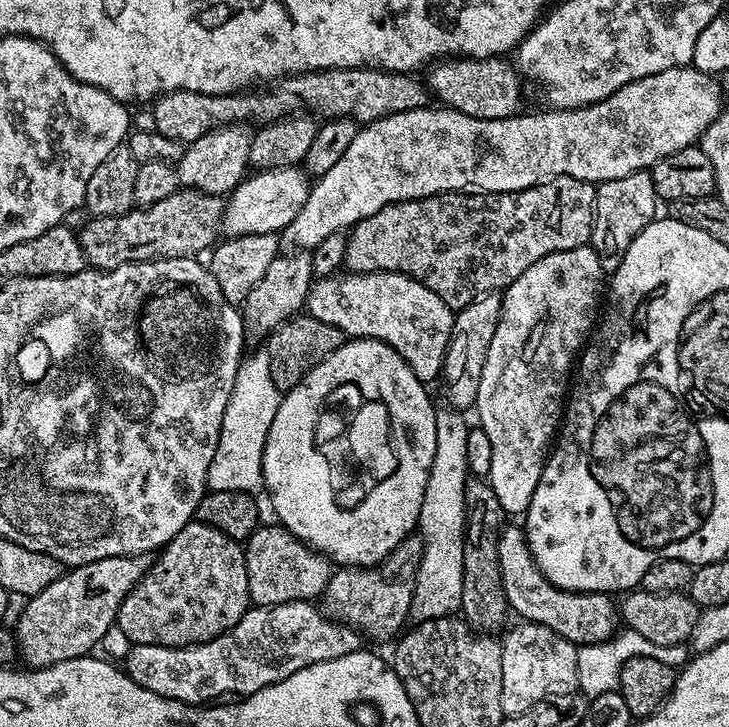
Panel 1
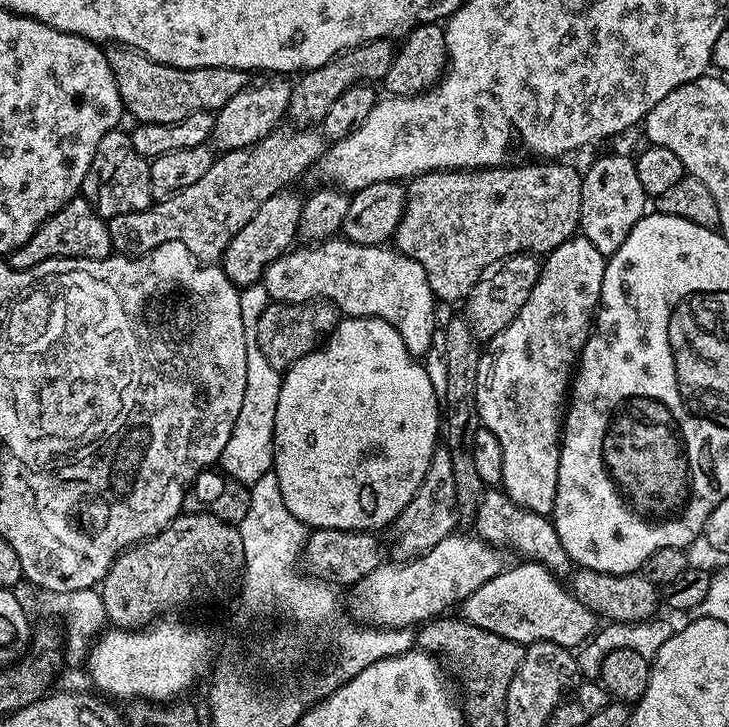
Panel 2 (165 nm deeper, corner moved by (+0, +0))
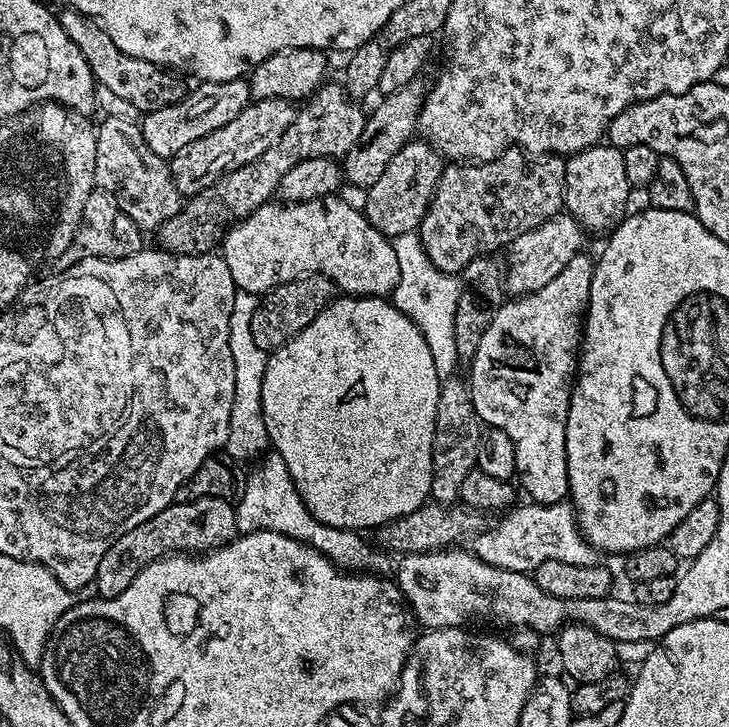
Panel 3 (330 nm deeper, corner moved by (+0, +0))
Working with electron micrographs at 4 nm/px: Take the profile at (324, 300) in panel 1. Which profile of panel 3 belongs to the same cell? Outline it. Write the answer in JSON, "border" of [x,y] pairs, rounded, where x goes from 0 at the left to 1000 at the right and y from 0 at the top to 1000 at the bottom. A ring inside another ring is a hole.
{"border":[[[457,267],[443,270],[442,272],[431,272],[425,278],[409,278],[407,281],[392,281],[388,278],[369,278],[362,281],[354,289],[348,289],[336,303],[325,303],[306,320],[305,325],[305,351],[310,366],[316,366],[316,382],[321,382],[325,398],[332,402],[350,402],[361,404],[373,396],[380,396],[383,391],[391,391],[399,385],[406,385],[410,380],[421,380],[424,377],[438,377],[453,382],[461,391],[462,398],[468,403],[480,407],[525,407],[536,409],[539,399],[546,388],[546,349],[540,349],[540,338],[538,330],[527,325],[517,314],[499,298],[498,290],[492,285],[488,286],[483,281],[476,281],[472,275],[465,275],[465,268]]]}

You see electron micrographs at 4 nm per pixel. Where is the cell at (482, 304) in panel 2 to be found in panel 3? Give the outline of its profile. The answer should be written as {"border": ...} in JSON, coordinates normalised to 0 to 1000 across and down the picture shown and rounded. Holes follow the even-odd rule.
{"border":[[[770,294],[705,327],[694,341],[693,398],[704,409],[743,399],[743,393],[749,393],[754,382],[765,382],[765,377],[776,371],[782,355],[797,351],[802,345],[801,325],[804,326],[802,315],[796,312],[796,307],[787,298]]]}

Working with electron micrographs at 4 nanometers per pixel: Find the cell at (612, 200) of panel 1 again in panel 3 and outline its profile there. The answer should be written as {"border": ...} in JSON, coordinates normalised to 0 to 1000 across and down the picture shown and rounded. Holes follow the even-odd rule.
{"border":[[[833,195],[815,198],[778,216],[774,220],[774,232],[774,286],[778,296],[796,307],[797,314],[808,320],[833,320],[857,301],[863,290],[861,268],[868,268],[870,260],[859,245],[859,223],[852,205],[841,204]]]}

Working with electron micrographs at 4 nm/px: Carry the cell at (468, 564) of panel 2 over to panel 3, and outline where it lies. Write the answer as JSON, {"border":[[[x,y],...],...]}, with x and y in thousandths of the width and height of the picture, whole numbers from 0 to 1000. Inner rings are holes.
{"border":[[[719,691],[695,703],[680,726],[665,725],[664,730],[646,739],[645,758],[672,779],[689,784],[734,788],[743,773],[764,770],[782,773],[782,779],[809,779],[819,774],[820,759],[796,733],[796,719],[790,717],[790,700],[783,692],[738,693]]]}

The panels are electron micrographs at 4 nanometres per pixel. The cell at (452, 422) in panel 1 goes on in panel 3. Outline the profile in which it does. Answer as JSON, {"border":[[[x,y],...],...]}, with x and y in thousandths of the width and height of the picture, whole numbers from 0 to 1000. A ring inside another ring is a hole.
{"border":[[[571,319],[551,322],[538,330],[538,337],[540,349],[546,349],[546,388],[535,411],[562,443],[568,443],[568,448],[573,448],[579,465],[584,465],[590,492],[595,492],[597,516],[613,520],[631,501],[628,475],[623,470],[623,426],[628,426],[632,387],[621,376],[601,371],[601,366],[590,360]]]}

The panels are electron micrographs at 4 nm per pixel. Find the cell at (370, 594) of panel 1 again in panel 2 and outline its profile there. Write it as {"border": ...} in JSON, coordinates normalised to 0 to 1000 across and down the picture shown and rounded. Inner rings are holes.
{"border":[[[604,613],[590,630],[590,646],[584,646],[584,657],[579,669],[573,669],[573,680],[562,685],[557,702],[551,702],[551,707],[543,715],[543,739],[538,743],[538,759],[535,754],[536,769],[553,773],[584,762],[584,757],[601,751],[606,740],[621,736],[627,730],[626,721],[628,722],[628,711],[623,680],[623,641],[613,615]]]}

